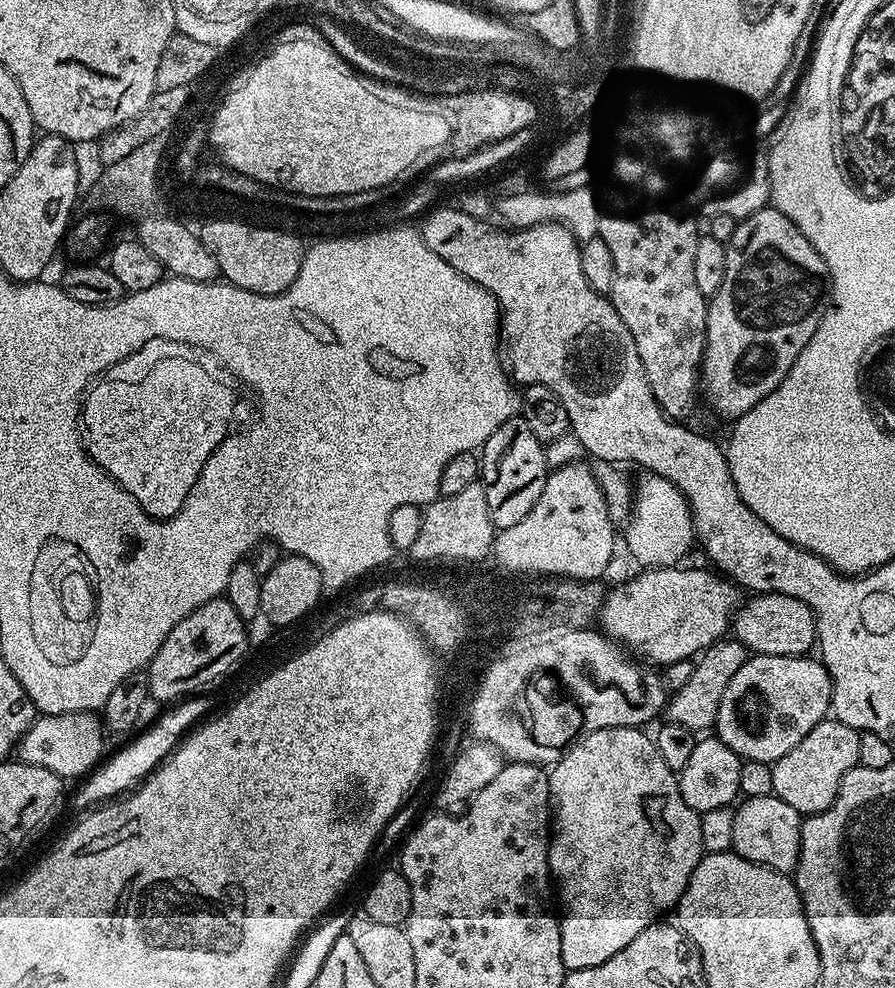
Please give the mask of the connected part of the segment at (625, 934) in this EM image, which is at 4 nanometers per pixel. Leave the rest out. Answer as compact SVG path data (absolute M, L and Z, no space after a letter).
M607 728L598 730L589 736L581 736L580 741L565 754L557 764L551 765L548 772L548 795L550 797L550 839L548 842L548 869L552 871L555 891L558 893L558 904L562 909L560 916L560 937L562 938L562 962L568 972L586 970L602 966L606 958L614 958L618 950L630 946L642 930L661 919L663 912L671 913L682 898L700 857L705 855L702 846L700 818L696 811L686 802L680 793L680 782L677 773L663 760L656 749L656 741L647 731L638 728Z

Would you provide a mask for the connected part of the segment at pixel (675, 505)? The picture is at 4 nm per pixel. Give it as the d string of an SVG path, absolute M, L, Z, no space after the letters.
M651 474L643 477L641 484L637 483L634 488L634 499L632 510L626 521L628 527L628 552L640 563L641 569L650 568L675 568L681 563L684 552L680 549L680 504L682 508L682 497L674 485L666 478L653 476Z

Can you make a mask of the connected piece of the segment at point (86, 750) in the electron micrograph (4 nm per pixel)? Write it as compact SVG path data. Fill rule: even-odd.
M63 712L62 714L37 715L18 745L19 763L42 766L62 778L88 776L101 763L106 729L96 712Z

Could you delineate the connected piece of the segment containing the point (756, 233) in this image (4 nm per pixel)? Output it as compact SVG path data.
M771 206L743 217L737 223L734 238L726 247L728 250L726 278L722 278L722 290L718 290L718 294L714 294L708 300L708 345L704 347L704 362L700 365L700 378L703 399L704 396L708 399L709 406L718 415L725 416L728 422L734 422L742 414L746 414L746 410L758 406L758 402L762 402L762 398L770 395L780 385L782 378L786 378L790 366L794 366L794 358L798 358L798 354L802 354L802 350L806 350L806 342L810 342L810 338L814 338L814 334L818 330L818 322L822 322L824 312L828 309L832 275L828 273L828 267L822 254L818 254L818 250L814 250L814 246L810 246L806 234L802 234L802 230L798 230L798 226L794 226L794 222L790 218L786 218L786 214L782 214Z

